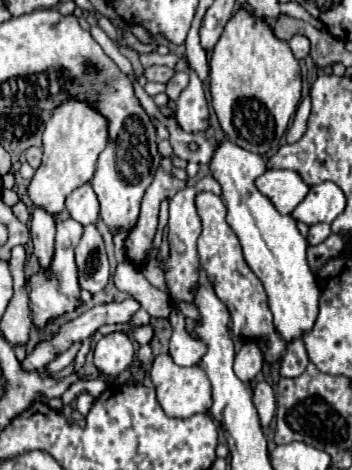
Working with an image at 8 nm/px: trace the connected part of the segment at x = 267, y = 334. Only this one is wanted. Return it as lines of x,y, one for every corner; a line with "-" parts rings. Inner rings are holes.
200,192
196,196
196,208
198,216
202,220
202,234
198,238
198,254
200,254
200,266
206,272
208,280
212,282
216,296
228,306
232,316
232,332
242,338
260,338
266,340
270,348
266,348
264,360
268,364
274,364
282,358
286,350
286,342
280,338
272,324
272,312
268,308
268,298
264,292
264,286
256,278
256,274
248,268
242,250
238,250
238,238
232,232
232,228
226,222
226,206
224,200
212,192

